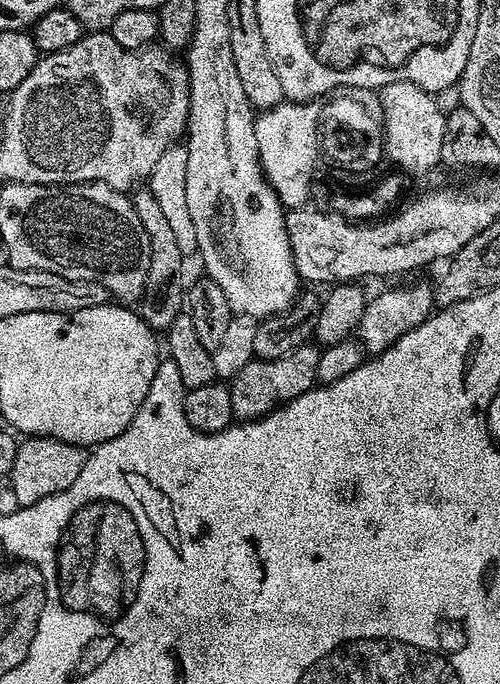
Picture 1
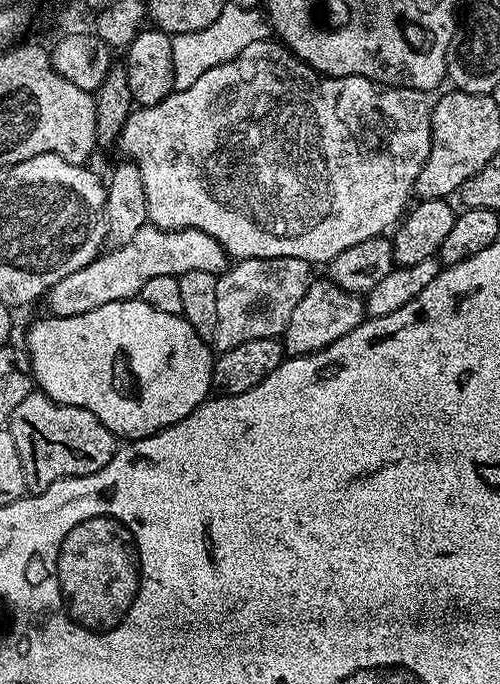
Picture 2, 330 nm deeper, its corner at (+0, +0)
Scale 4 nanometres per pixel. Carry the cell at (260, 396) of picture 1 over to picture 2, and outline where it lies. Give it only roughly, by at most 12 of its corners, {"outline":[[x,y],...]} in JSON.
{"outline":[[313,282],[282,337],[311,356],[366,319],[363,299]]}

